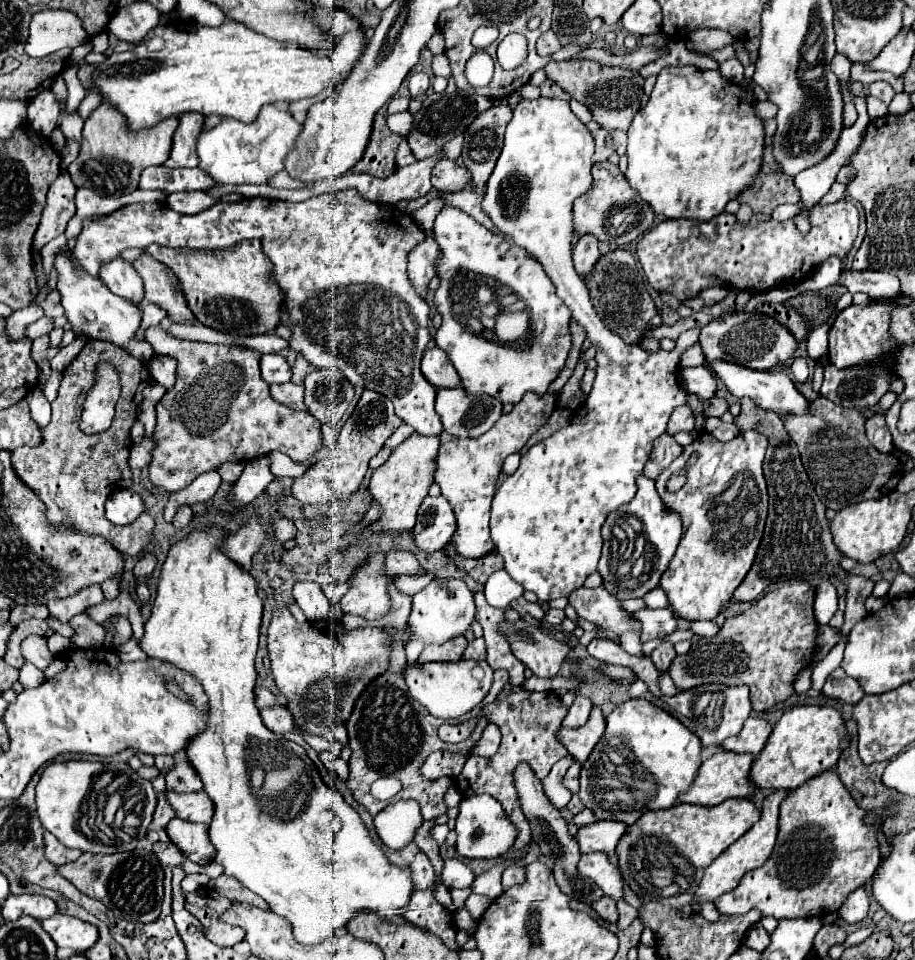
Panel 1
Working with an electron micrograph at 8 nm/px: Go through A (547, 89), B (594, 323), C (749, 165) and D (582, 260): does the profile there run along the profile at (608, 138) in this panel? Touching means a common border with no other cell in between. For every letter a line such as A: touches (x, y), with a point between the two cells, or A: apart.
A: apart
B: touches (594, 147)
C: touches (626, 142)
D: apart

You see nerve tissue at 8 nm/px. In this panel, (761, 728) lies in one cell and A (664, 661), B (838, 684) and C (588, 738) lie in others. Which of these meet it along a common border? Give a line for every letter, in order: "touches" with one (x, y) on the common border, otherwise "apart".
A: apart
B: apart
C: apart

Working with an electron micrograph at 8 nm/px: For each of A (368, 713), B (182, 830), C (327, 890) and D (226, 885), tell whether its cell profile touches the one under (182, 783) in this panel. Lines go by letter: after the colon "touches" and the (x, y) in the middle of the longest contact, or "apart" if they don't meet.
A: apart
B: apart
C: touches (193, 769)
D: apart

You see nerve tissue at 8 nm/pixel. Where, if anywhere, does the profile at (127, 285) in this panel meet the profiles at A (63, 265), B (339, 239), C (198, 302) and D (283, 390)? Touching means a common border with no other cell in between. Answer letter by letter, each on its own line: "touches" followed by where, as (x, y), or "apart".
A: touches (117, 295)
B: touches (106, 263)
C: apart
D: apart

